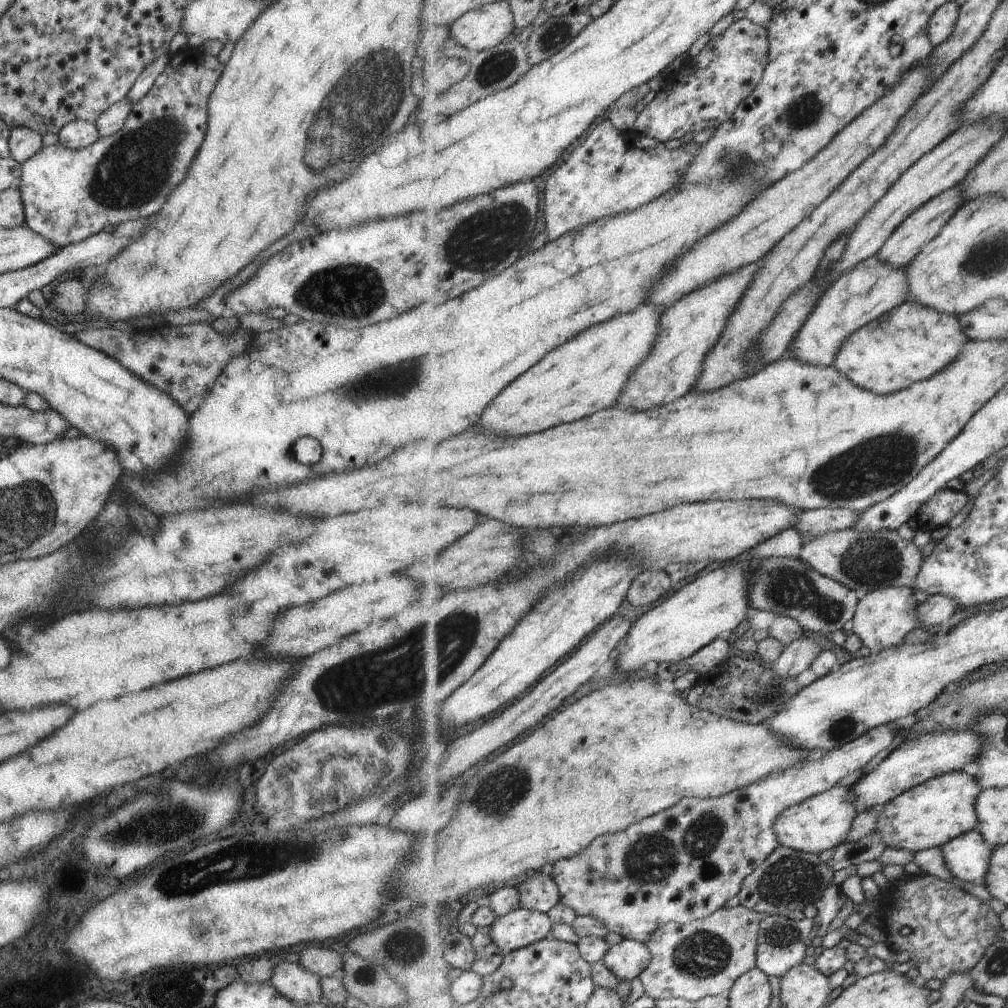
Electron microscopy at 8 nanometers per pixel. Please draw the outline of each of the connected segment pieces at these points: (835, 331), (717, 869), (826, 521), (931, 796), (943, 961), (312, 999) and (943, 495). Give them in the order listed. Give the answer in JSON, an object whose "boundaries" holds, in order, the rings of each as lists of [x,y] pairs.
{"boundaries":[[[[878,255],[857,264],[853,270],[845,272],[845,276],[841,276],[841,280],[835,282],[821,297],[820,303],[815,307],[813,314],[797,334],[795,343],[792,345],[791,356],[801,364],[825,366],[827,368],[834,367],[837,356],[853,334],[860,331],[861,328],[865,328],[867,324],[881,319],[881,316],[884,316],[887,312],[893,311],[896,307],[901,307],[901,304],[909,301],[909,284],[905,276],[907,274],[905,274],[904,268],[893,268],[893,266],[889,268],[889,264],[885,264]]],[[[890,725],[879,726],[817,760],[806,759],[793,768],[773,772],[765,780],[725,796],[685,798],[676,806],[633,824],[628,830],[597,838],[580,855],[553,865],[551,876],[560,889],[561,903],[575,910],[578,916],[591,916],[605,922],[610,932],[620,934],[624,939],[645,944],[667,924],[691,923],[712,916],[739,895],[744,881],[781,846],[776,834],[776,820],[783,812],[860,775],[877,754],[893,744],[898,733],[900,730]]],[[[819,509],[799,514],[794,528],[801,534],[802,544],[811,544],[817,536],[825,536],[829,532],[842,532],[853,529],[859,524],[861,513],[853,510]]],[[[952,771],[937,776],[902,796],[891,800],[879,811],[876,832],[891,849],[919,853],[945,844],[976,830],[980,823],[977,802],[983,794],[984,785],[966,771]]],[[[920,873],[909,877],[905,874],[895,884],[891,884],[888,895],[880,895],[882,907],[878,908],[878,901],[875,911],[879,911],[882,916],[882,926],[887,932],[888,946],[893,951],[903,950],[911,954],[911,959],[918,965],[920,978],[922,980],[943,980],[951,974],[957,972],[970,972],[977,967],[980,960],[984,958],[986,952],[997,940],[997,934],[1001,932],[1001,914],[984,901],[979,900],[965,892],[963,888],[955,886],[953,882],[939,880],[937,876]]],[[[275,963],[273,974],[269,978],[269,983],[277,992],[283,994],[285,998],[291,1000],[300,1007],[315,1004],[321,1001],[321,977],[307,972],[299,963]]],[[[942,489],[915,516],[918,528],[932,532],[947,526],[971,499],[974,500],[975,496],[965,494],[963,490]]]]}

